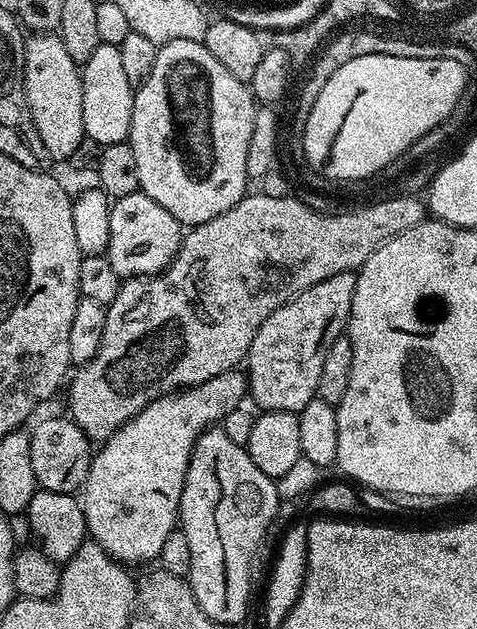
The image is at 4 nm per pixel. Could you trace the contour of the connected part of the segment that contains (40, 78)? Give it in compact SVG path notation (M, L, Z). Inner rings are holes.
M34 32L26 38L24 80L26 103L32 112L36 132L40 132L40 140L44 140L44 148L48 148L51 159L69 160L84 136L84 96L79 63L72 60L57 33Z

